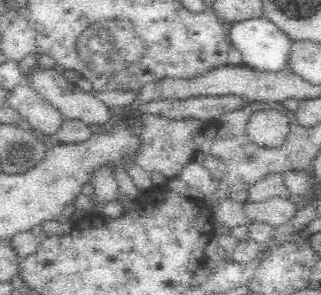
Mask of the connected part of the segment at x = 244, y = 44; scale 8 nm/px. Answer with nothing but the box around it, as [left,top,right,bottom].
[226,16,292,72]

